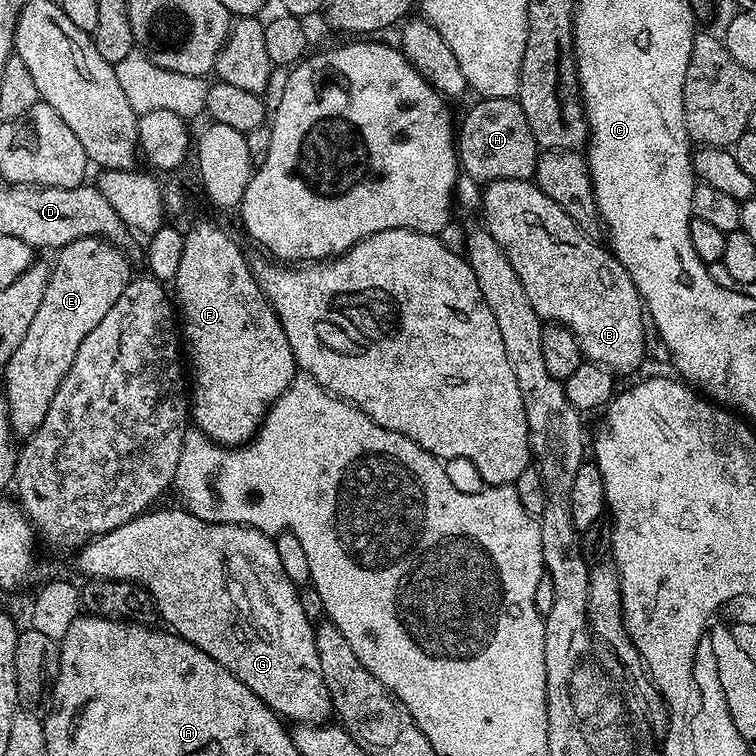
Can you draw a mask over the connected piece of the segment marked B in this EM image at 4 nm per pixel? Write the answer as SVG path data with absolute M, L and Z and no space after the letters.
M517 180L487 181L482 188L483 212L483 227L488 229L489 234L494 238L494 242L498 242L498 246L502 246L506 258L510 258L510 266L514 266L514 271L518 274L518 278L522 278L522 287L526 289L526 298L530 298L530 306L534 306L534 310L540 315L541 321L561 324L570 329L574 334L574 338L578 338L578 346L585 361L593 364L601 364L604 368L609 368L614 374L621 374L620 372L635 373L643 360L646 359L646 352L644 352L644 320L646 324L646 309L643 300L640 299L640 291L634 286L630 274L624 269L622 262L617 256L613 256L605 245L603 248L602 245L595 244L591 240L592 236L587 231L580 229L565 214L563 208L552 201L535 182L521 182Z

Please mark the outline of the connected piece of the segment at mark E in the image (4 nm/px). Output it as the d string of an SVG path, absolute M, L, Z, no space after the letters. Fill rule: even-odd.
M87 236L70 242L65 248L55 253L56 260L54 259L52 264L46 294L42 294L42 303L30 321L26 338L22 338L18 350L14 350L10 362L2 370L2 375L4 375L2 390L8 399L12 431L17 437L27 438L36 433L62 378L66 376L74 362L78 346L82 344L86 334L90 334L90 330L94 330L94 326L98 326L98 322L102 322L102 318L110 314L110 306L114 306L114 302L122 298L122 290L126 290L128 281L133 279L134 272L128 265L127 258L115 247L119 248L111 239Z

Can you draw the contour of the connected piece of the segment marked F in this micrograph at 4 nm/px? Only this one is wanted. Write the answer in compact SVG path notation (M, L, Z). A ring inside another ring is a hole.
M204 220L187 229L182 259L174 281L174 300L178 305L178 320L182 325L182 340L186 352L192 355L190 364L190 416L195 427L210 440L225 446L239 446L256 435L261 420L275 400L290 386L298 374L296 359L286 342L286 330L264 297L256 273L244 257L236 240L224 228Z

